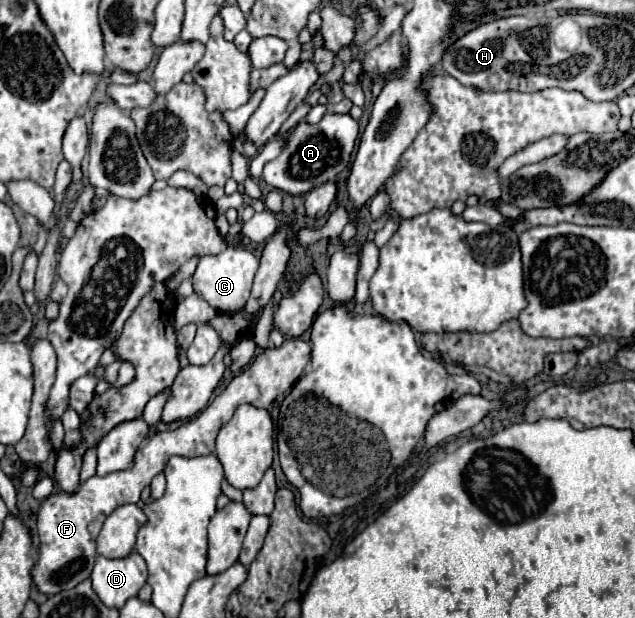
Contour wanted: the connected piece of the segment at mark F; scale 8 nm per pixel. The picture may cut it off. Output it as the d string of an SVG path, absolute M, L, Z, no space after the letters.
M246 367L240 375L236 375L228 387L196 417L186 421L174 431L164 431L156 433L154 437L144 443L144 447L138 449L134 457L134 467L126 471L114 471L104 477L90 477L80 485L80 489L72 495L68 493L52 493L48 499L42 501L40 511L38 511L38 535L40 535L40 557L38 563L32 569L32 577L36 587L46 593L54 595L64 589L74 589L78 583L82 583L86 577L90 577L90 571L94 567L96 559L96 537L102 529L104 519L116 509L126 503L138 503L140 493L144 487L150 485L150 481L164 471L166 459L172 455L180 457L200 457L200 455L210 455L214 453L214 443L216 435L222 425L226 425L234 411L242 403L254 405L260 397L258 385L250 377L250 367Z

